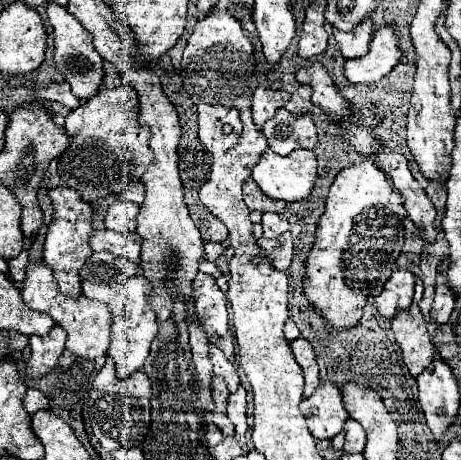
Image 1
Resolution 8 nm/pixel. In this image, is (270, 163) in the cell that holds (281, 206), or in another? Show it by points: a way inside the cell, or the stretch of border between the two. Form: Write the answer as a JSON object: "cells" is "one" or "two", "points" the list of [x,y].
{"cells":"two","points":[[251,178],[258,184],[258,187],[260,187],[260,189],[268,197],[271,197],[275,200],[285,201],[289,204]]}

